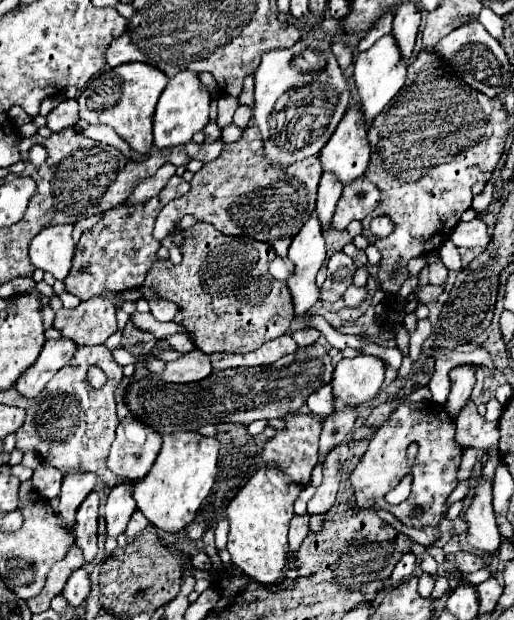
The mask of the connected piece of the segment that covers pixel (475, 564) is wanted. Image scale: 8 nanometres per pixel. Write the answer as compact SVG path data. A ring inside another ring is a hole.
M460 551L460 553L456 555L456 567L458 567L462 573L474 573L474 571L478 571L478 569L484 567L484 557L478 557L478 555Z

